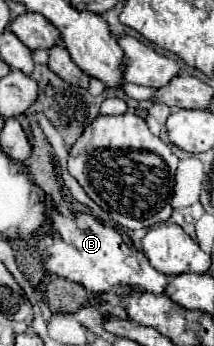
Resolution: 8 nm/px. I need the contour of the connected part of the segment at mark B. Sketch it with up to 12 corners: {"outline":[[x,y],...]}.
{"outline":[[52,211],[46,269],[94,293],[162,295],[168,277],[114,227]]}

